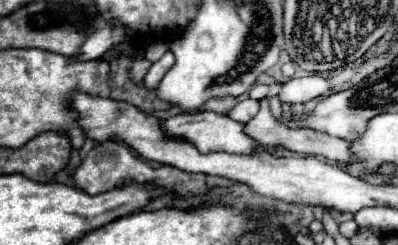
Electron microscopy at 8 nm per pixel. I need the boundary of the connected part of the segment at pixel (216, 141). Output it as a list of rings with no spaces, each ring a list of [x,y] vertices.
[[[195,111],[195,113],[181,113],[175,117],[169,117],[163,125],[165,133],[169,137],[185,137],[187,141],[195,143],[195,147],[201,153],[209,153],[209,151],[227,151],[227,153],[251,153],[259,143],[253,141],[251,137],[247,137],[243,133],[243,125],[225,117],[225,115],[217,115],[211,111]]]

